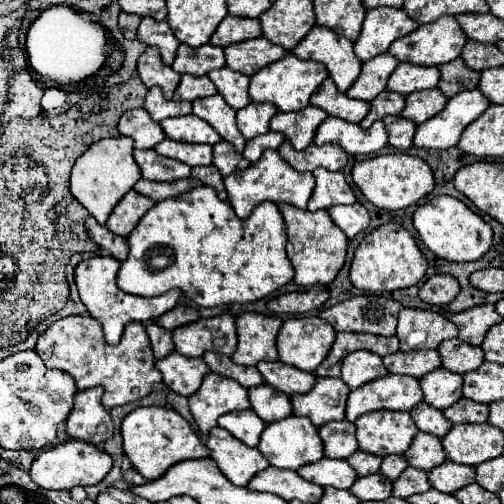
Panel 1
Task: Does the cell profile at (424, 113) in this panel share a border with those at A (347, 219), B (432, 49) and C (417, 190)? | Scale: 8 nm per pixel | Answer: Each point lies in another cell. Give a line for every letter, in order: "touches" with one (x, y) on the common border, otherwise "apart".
A: apart
B: apart
C: apart

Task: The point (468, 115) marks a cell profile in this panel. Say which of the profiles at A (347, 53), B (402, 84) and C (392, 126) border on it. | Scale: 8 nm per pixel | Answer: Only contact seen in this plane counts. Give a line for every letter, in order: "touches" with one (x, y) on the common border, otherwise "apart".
A: apart
B: apart
C: touches (413, 135)

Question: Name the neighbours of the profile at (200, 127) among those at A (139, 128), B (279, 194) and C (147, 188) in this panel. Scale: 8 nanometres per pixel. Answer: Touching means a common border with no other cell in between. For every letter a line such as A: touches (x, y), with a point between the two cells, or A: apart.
A: touches (162, 129)
B: apart
C: apart

